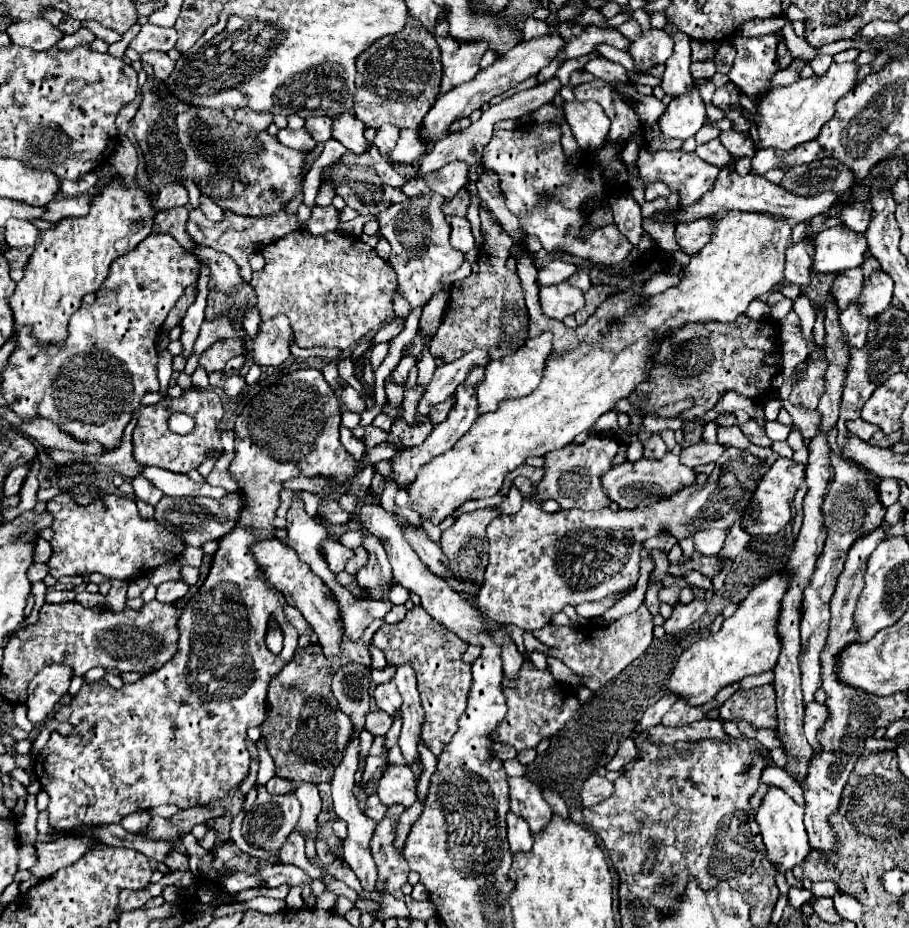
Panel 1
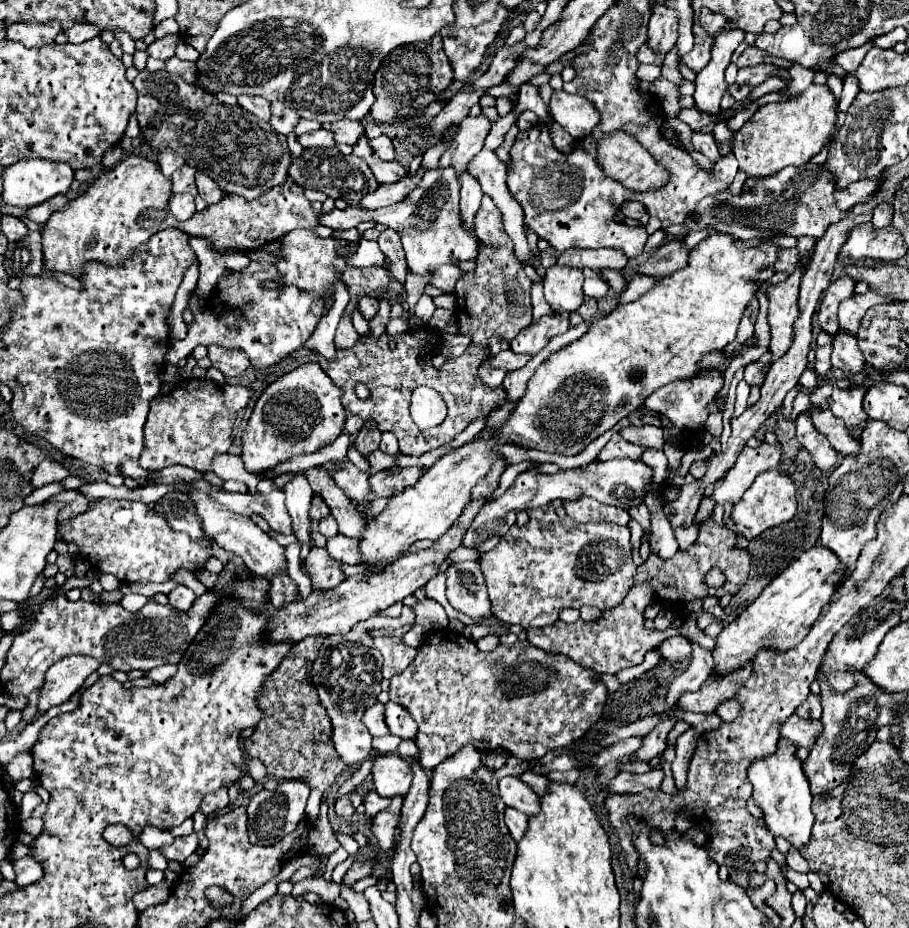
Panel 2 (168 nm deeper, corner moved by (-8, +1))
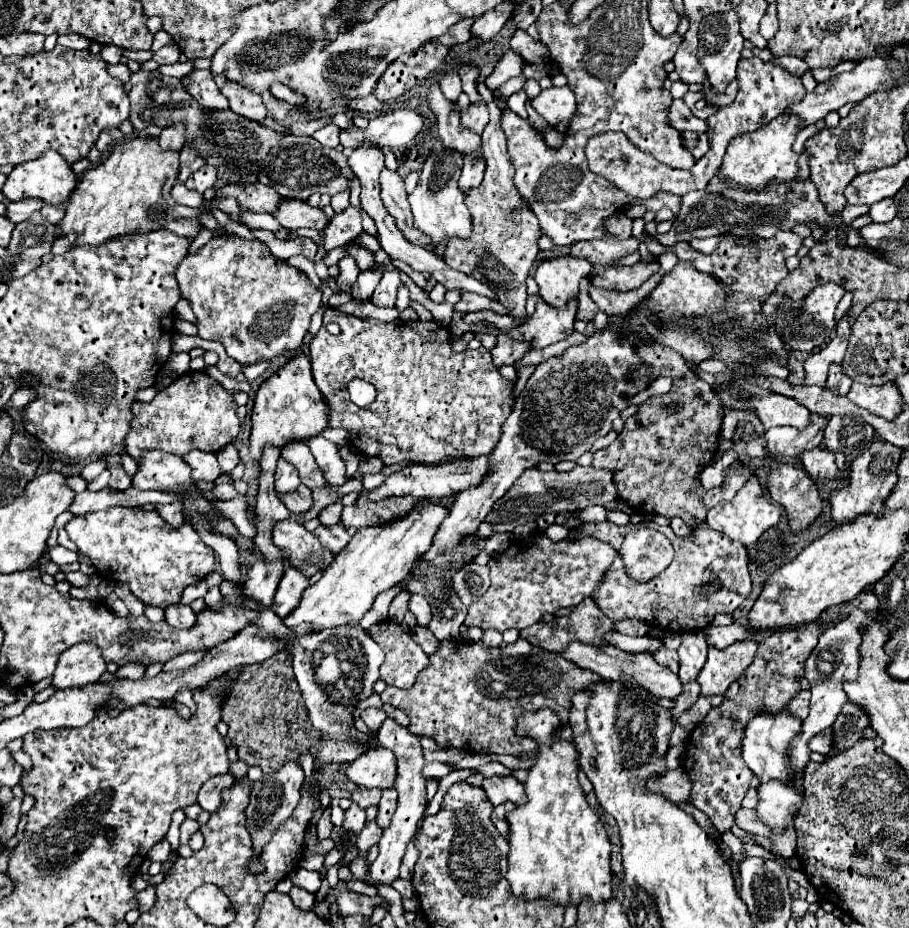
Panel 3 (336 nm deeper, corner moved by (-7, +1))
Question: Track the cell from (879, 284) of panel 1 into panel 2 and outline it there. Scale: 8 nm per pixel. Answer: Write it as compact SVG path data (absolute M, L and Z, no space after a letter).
M866 291L860 297L854 297L854 299L850 297L850 299L842 301L840 311L838 311L838 331L850 331L850 335L854 335L860 327L864 313L876 303L890 303L890 299L884 295Z

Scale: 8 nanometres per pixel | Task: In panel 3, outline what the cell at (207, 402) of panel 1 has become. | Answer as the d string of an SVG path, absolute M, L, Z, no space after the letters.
M189 371L159 391L151 403L133 403L133 429L129 431L125 449L137 463L149 449L167 451L177 457L193 449L217 453L239 433L241 423L235 409L237 405L231 395L215 379L201 371Z

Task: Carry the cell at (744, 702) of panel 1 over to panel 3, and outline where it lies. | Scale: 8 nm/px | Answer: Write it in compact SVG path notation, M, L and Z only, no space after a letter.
M825 729L825 731L821 731L817 737L813 737L809 741L809 749L811 751L817 751L821 755L827 755L829 753L829 747L831 747L831 739L833 739L831 729Z

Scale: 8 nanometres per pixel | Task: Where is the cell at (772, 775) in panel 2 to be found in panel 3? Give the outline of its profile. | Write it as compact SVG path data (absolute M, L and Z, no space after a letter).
M781 711L781 715L757 715L749 721L743 737L743 761L745 765L755 773L759 783L769 783L773 779L777 781L795 781L797 789L801 789L801 777L795 777L797 773L793 771L789 763L789 745L793 737L801 733L801 719L789 715L787 711Z

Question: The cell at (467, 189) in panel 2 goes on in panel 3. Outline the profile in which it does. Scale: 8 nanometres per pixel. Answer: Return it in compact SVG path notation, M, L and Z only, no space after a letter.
M465 155L465 165L463 165L461 179L459 179L461 191L467 193L469 189L479 187L483 181L483 171L485 171L485 163L473 163L473 159L469 159L469 155Z

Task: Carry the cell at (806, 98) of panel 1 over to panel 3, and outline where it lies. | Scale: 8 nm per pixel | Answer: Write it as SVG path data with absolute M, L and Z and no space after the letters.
M779 115L767 125L761 125L753 133L741 133L729 143L727 155L723 159L719 177L725 181L735 181L739 187L745 189L763 189L767 183L775 181L791 181L799 173L799 153L793 151L793 143L797 139L797 133L803 129L799 115Z

